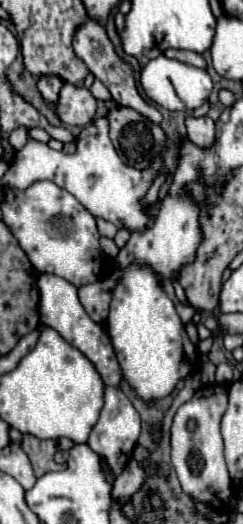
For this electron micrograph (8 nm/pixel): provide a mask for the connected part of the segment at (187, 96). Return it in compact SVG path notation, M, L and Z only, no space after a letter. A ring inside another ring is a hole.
M162 54L158 58L152 58L142 68L140 84L146 92L146 96L166 110L194 110L194 108L202 106L212 92L212 80L206 70L198 70L196 66L190 66L190 64L184 64L178 60L170 60Z

